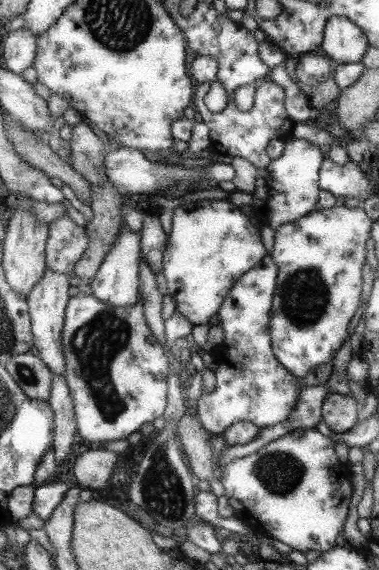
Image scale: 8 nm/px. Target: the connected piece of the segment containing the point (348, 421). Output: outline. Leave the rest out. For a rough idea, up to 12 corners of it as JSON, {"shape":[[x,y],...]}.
{"shape":[[328,393],[323,420],[334,433],[360,420],[352,395]]}

